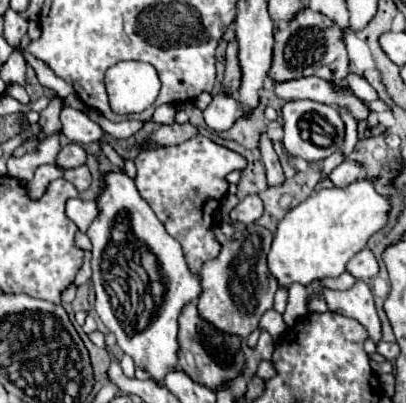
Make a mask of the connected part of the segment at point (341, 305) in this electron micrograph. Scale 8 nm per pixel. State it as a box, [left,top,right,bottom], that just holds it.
[309,280,381,342]

